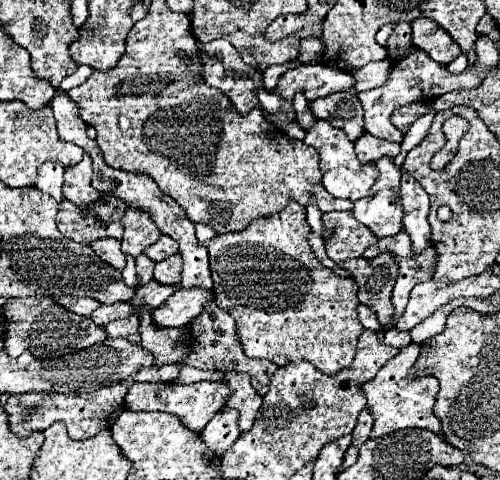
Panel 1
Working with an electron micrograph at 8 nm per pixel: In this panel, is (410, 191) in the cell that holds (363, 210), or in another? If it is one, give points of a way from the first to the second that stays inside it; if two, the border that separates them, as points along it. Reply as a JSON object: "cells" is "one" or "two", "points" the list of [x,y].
{"cells":"two","points":[[400,189],[400,197]]}

